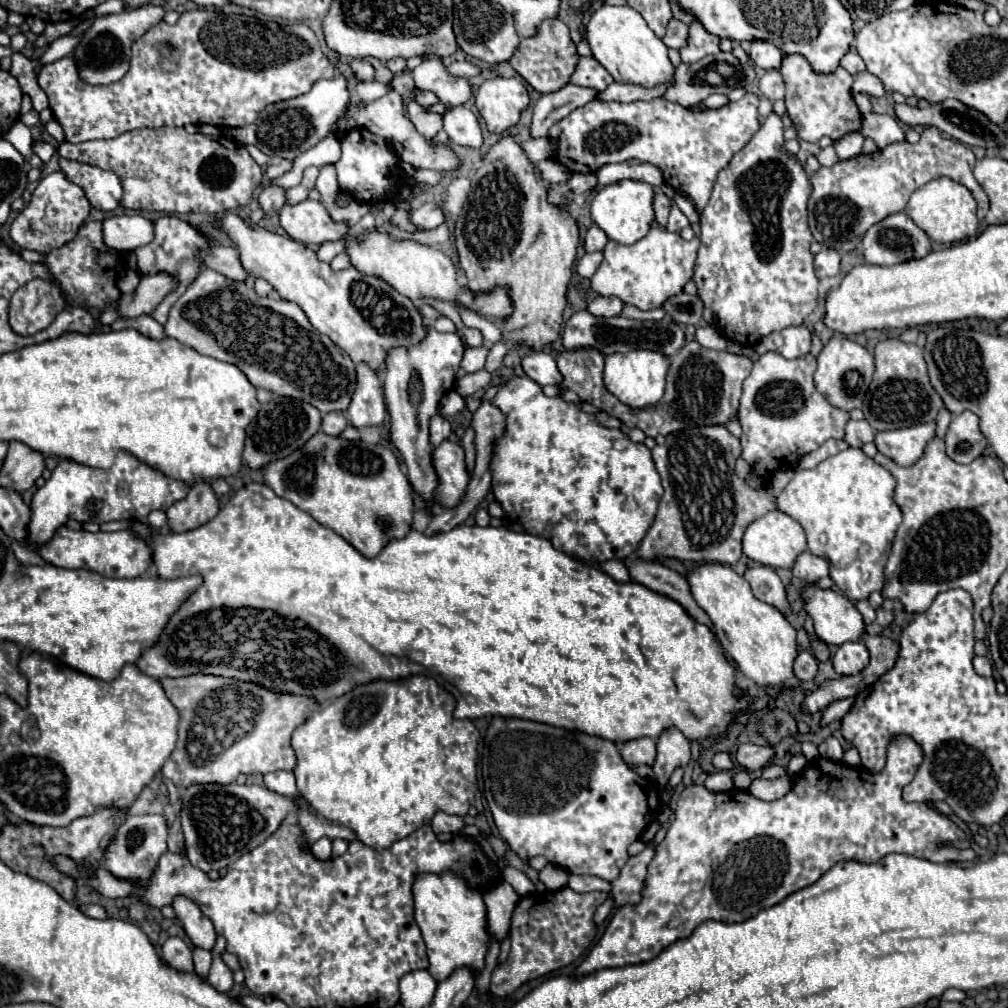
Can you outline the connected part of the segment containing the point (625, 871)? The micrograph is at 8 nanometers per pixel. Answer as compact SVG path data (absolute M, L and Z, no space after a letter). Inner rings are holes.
M646 846L638 856L628 858L626 866L622 868L616 882L612 882L612 890L610 890L610 896L614 898L618 908L624 904L640 902L642 886L644 886L644 878L646 878L646 866L654 858L654 854L656 854L656 848Z

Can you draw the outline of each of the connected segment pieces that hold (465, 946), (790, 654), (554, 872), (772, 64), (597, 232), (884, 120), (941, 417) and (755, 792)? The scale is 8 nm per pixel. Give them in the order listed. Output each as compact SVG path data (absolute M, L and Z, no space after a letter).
M444 872L442 876L420 874L414 882L412 892L416 912L414 916L428 948L428 972L432 974L432 978L442 982L458 968L470 968L478 976L484 968L484 958L492 940L492 936L488 934L486 904L482 900L482 894L478 890L470 890L466 882L452 872Z
M704 564L686 578L694 600L714 622L720 646L746 678L754 680L758 686L778 690L794 690L800 686L800 680L794 676L792 668L798 654L796 630L780 610L754 598L748 582L730 566Z
M555 866L546 877L540 875L540 880L548 890L560 890L568 884L568 872Z
M754 40L750 46L750 60L754 62L756 68L762 70L774 70L780 68L780 60L782 60L782 52L766 40Z
M590 226L590 228L588 228L588 234L586 234L586 240L584 240L584 250L586 250L586 252L604 250L606 242L608 242L606 234L604 234L598 226Z
M866 114L862 118L862 136L872 138L878 148L884 148L888 144L894 142L902 142L904 140L904 130L900 128L898 120L894 116L886 116L886 114Z
M945 408L941 409L938 413L935 423L936 423L936 435L942 439L947 432L948 426L951 422L951 415Z
M786 774L782 778L776 780L754 780L752 786L748 788L748 792L760 800L778 800L784 798L784 794L788 794L788 790L792 790L792 776Z

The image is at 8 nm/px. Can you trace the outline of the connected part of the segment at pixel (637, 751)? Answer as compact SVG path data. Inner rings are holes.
M636 738L622 744L622 758L626 764L648 764L656 760L656 744L652 738Z

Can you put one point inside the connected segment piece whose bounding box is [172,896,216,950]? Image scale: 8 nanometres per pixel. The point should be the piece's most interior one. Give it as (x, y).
(198, 927)

